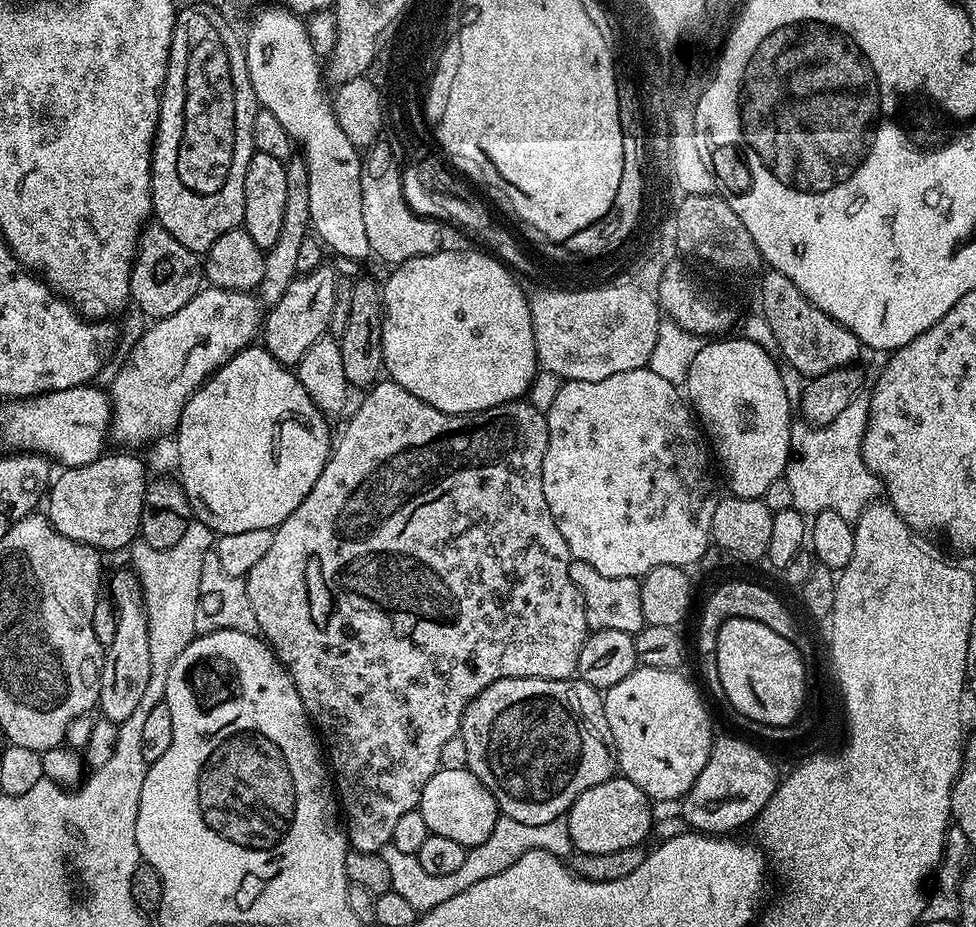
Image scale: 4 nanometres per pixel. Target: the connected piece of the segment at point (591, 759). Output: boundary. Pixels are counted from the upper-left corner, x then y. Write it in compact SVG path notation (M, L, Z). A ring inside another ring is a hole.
M503 676L495 680L465 707L459 739L464 740L467 768L492 791L497 809L514 818L514 822L526 822L526 826L542 826L561 819L578 794L613 779L618 768L601 689L579 678L547 680Z

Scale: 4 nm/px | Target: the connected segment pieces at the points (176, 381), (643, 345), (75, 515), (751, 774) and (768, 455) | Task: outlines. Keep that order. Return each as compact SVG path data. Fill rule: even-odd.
M204 286L178 314L149 323L152 325L128 356L129 364L122 365L112 380L111 439L148 446L160 436L173 435L180 427L180 415L189 398L230 357L261 335L265 317L261 301L252 292Z
M607 282L599 286L576 286L571 290L564 286L544 286L534 292L528 305L532 311L536 358L543 371L554 373L561 381L601 380L610 378L610 374L648 367L650 354L654 354L654 342L658 342L662 309L647 287L633 282Z
M105 454L100 459L90 462L86 466L64 468L51 481L46 493L46 515L54 530L66 538L79 544L89 544L91 548L112 552L115 548L127 549L137 539L140 531L140 519L144 509L144 493L148 491L149 477L144 477L146 464L136 456L111 456Z
M717 735L712 741L712 749L706 758L706 766L702 766L702 774L694 778L694 786L679 801L678 812L683 816L684 823L689 829L701 834L732 834L735 828L740 828L743 824L751 825L755 821L757 814L770 802L778 783L776 768L755 748L752 744L747 744L744 740L739 740L736 736Z
M728 338L701 343L698 354L694 354L694 362L690 362L686 396L715 459L716 456L720 459L720 468L728 479L727 491L738 498L759 500L766 494L766 486L781 479L788 466L788 457L792 454L794 404L788 401L784 380L774 365L752 364L751 347L741 350L740 364L732 364L732 344L724 339Z

